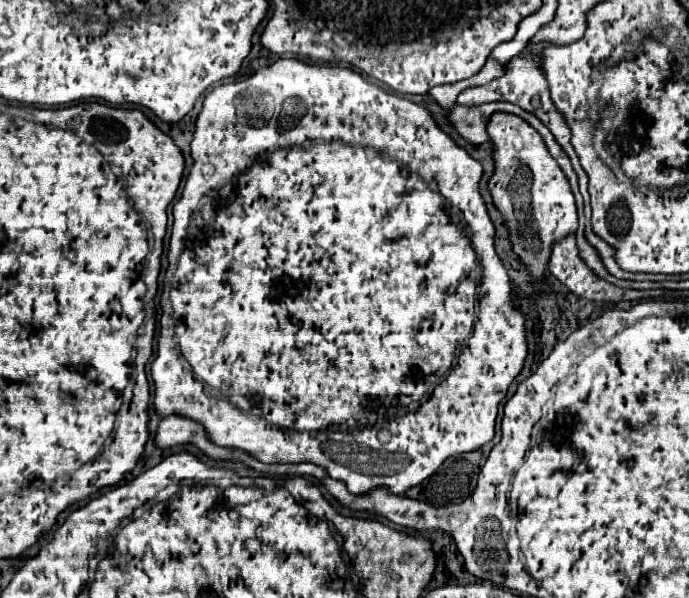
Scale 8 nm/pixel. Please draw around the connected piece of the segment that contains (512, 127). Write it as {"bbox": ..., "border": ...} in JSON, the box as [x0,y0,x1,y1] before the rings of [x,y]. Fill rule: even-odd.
{"bbox":[487,113,577,289],"border":[[[495,113],[487,125],[487,133],[495,145],[495,173],[489,179],[489,191],[493,195],[495,207],[507,221],[515,253],[537,279],[537,287],[543,289],[543,273],[547,269],[551,245],[563,239],[567,233],[575,233],[577,229],[577,209],[571,187],[561,173],[557,161],[549,157],[541,135],[533,131],[533,127],[521,117],[509,113]],[[513,179],[515,185],[511,197],[509,185]]]}

